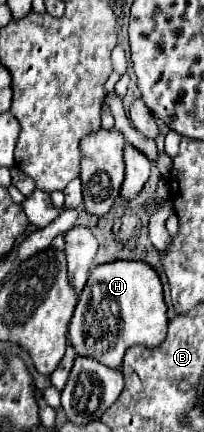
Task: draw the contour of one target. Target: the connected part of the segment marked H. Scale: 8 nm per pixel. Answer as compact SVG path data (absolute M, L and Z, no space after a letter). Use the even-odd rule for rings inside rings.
M116 260L116 262L100 264L90 272L88 282L84 290L80 292L80 298L72 316L68 338L78 356L98 360L108 368L120 368L122 356L130 346L140 344L146 348L156 348L166 338L166 328L168 328L168 316L166 316L166 304L162 298L162 284L158 274L144 262Z

